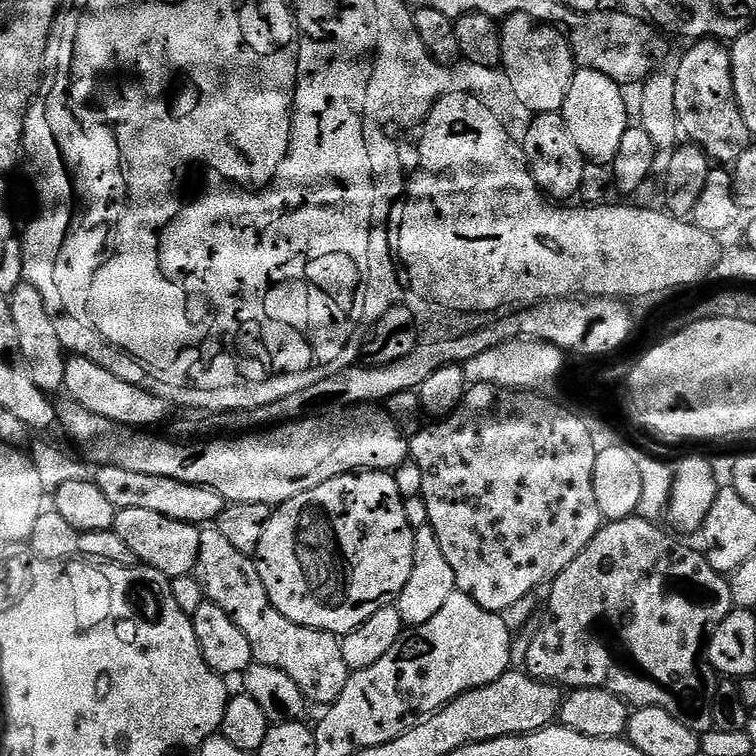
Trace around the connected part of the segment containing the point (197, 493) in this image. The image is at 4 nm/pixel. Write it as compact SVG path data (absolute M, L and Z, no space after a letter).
M99 465L95 469L94 479L98 490L117 510L151 510L154 514L163 514L178 522L197 526L212 526L224 513L226 502L222 494L212 488L199 488L186 482L174 482L174 478L154 478L152 474L134 474L134 470L122 470L120 466Z

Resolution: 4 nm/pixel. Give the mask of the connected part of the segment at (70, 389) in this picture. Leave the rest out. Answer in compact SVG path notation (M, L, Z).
M71 355L65 361L63 389L65 394L70 396L75 407L126 428L148 430L151 429L150 426L160 423L163 425L167 421L169 401L163 395L134 386L133 383L118 378L104 367L81 356Z

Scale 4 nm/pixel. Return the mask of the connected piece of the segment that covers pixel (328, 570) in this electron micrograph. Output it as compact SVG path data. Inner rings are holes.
M353 472L350 476L335 476L330 482L322 482L322 486L314 486L314 490L306 490L298 494L290 502L279 505L273 511L270 522L266 522L266 531L262 533L262 542L258 542L255 554L258 574L262 578L262 586L266 586L266 594L270 602L290 622L303 628L313 628L319 632L333 632L338 637L345 637L354 631L366 618L374 618L378 610L395 605L397 598L406 590L406 582L410 582L410 570L414 570L414 538L415 531L406 522L405 498L398 490L398 482L392 472Z

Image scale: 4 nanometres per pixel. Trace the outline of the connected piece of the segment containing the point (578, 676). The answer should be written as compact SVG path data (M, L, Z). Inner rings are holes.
M637 514L621 520L609 520L600 527L598 534L590 542L590 546L586 546L586 550L582 550L582 554L578 554L578 558L574 558L574 562L570 562L570 566L566 566L566 570L562 570L562 574L558 574L556 579L552 581L550 585L552 593L548 596L548 621L541 626L540 633L536 637L531 637L528 640L528 653L524 659L523 667L528 675L533 676L535 680L559 686L564 690L601 688L602 690L610 690L610 694L628 701L633 709L657 708L658 710L666 710L666 714L678 718L678 722L682 722L682 726L690 726L690 730L703 734L709 732L713 727L712 711L714 710L714 694L718 683L716 672L706 659L706 645L714 634L714 630L718 630L718 626L722 626L722 618L726 618L726 614L732 612L734 607L732 585L720 573L713 570L703 551L696 549L695 552L694 549L679 544L675 540L675 538L677 539L675 535L672 535L673 537L667 536L659 528L660 526L659 523L651 520L643 520Z

